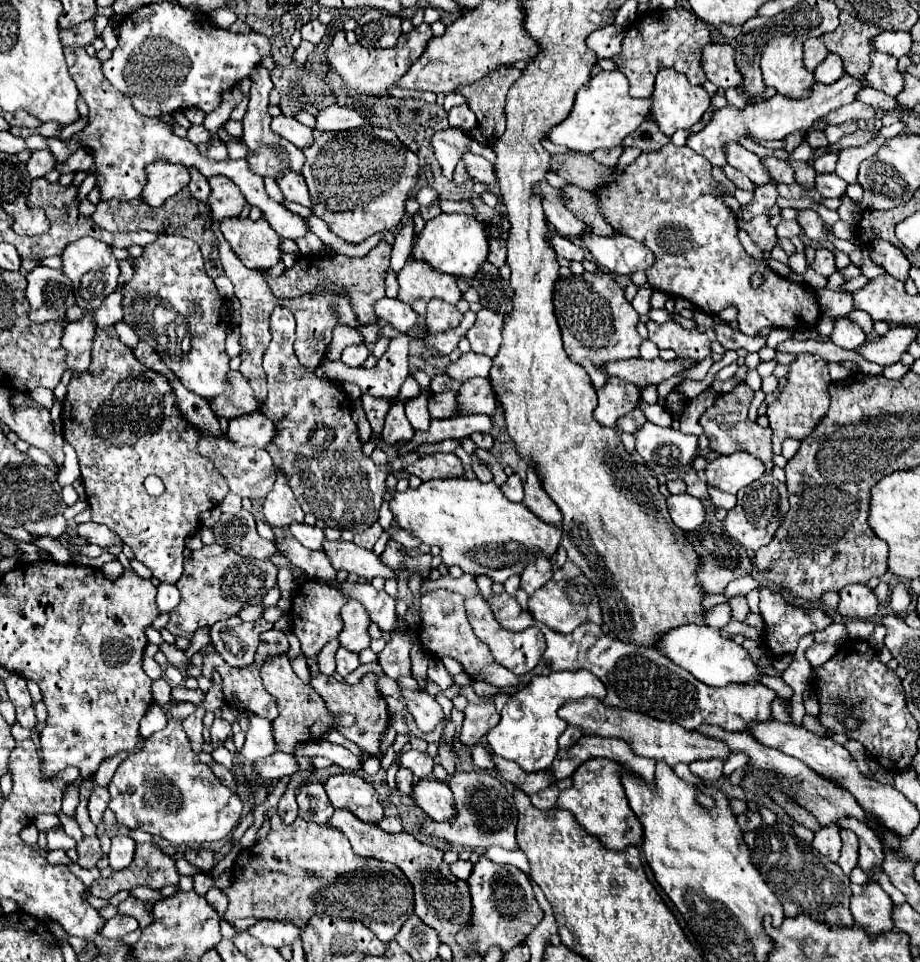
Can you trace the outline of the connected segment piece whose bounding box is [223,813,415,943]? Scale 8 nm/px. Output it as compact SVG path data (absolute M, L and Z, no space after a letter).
M277 813L271 817L271 831L267 837L237 855L233 863L233 883L225 887L223 893L229 899L229 907L223 919L237 931L247 931L251 925L263 919L291 921L293 925L305 929L313 915L331 915L361 921L383 943L389 943L399 933L403 923L413 915L415 907L413 887L399 867L385 861L353 855L345 835L341 835L341 831L333 831L333 827L307 823L301 817L297 817L295 823L285 825Z

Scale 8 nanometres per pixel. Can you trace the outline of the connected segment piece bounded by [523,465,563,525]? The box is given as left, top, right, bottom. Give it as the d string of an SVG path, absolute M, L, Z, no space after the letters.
M531 465L527 469L527 481L525 481L525 499L523 503L527 505L529 511L533 511L533 515L537 515L541 521L549 523L549 525L559 525L563 515L559 511L559 507L549 499L549 495L543 491L541 487L541 479L537 477L535 467Z

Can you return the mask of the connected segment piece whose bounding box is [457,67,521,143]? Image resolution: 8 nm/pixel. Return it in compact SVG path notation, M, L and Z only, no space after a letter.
M499 67L469 87L457 87L457 93L463 93L469 99L469 107L477 115L477 123L489 137L489 143L505 129L505 91L515 83L517 77L521 77L519 69Z

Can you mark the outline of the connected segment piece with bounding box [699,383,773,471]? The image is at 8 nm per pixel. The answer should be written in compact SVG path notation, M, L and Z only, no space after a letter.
M747 383L737 385L733 391L729 393L721 393L713 405L701 415L699 425L705 429L705 435L709 439L709 447L715 453L735 453L735 451L747 451L751 455L755 455L757 459L761 459L765 463L765 467L769 467L769 471L773 469L773 451L771 451L771 429L769 427L759 427L757 423L749 421L747 417L747 409L749 403L753 399L753 389Z

